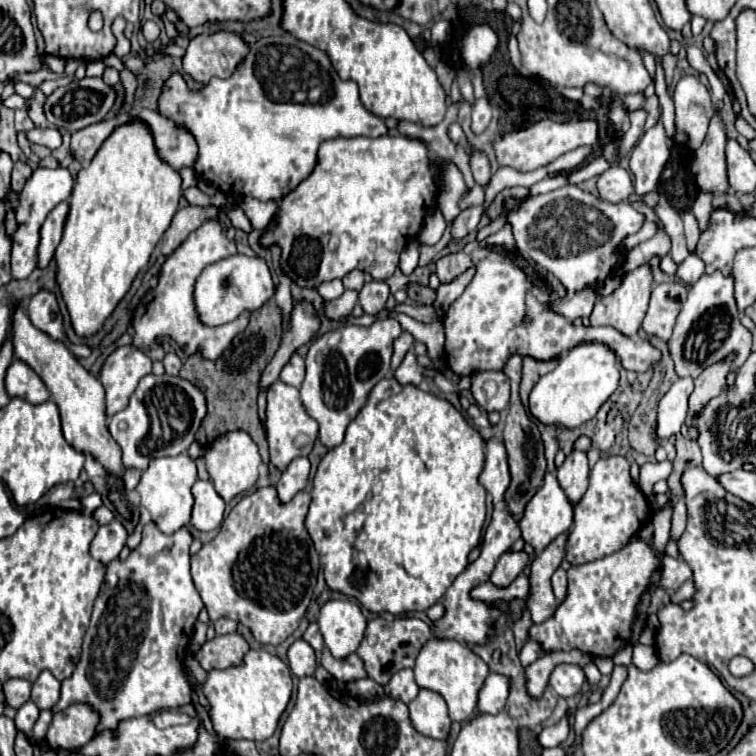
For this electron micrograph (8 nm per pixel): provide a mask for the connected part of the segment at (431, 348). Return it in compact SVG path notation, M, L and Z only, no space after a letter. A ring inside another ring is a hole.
M395 314L395 318L399 320L401 328L407 330L409 334L413 334L415 340L423 342L427 346L427 356L431 360L437 360L443 354L443 344L445 344L445 334L443 334L443 324L441 318L437 318L431 324L421 324L405 314Z

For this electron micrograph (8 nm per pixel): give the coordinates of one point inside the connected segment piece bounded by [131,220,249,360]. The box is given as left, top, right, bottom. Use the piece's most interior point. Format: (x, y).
(168, 310)

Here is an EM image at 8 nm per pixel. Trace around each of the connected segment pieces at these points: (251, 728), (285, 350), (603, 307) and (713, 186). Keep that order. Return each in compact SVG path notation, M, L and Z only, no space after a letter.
M251 650L241 668L211 670L203 692L211 702L211 722L219 738L247 738L267 740L279 724L293 692L291 670L277 656L267 650Z
M303 302L303 304L295 304L293 314L291 314L291 324L285 328L283 332L283 340L281 346L277 350L277 354L273 356L273 360L267 364L267 368L263 370L261 378L259 378L259 390L267 390L277 378L281 368L287 364L289 356L305 342L311 340L313 332L319 328L319 318L313 310L311 304Z
M649 266L629 272L611 296L599 298L591 312L591 326L613 326L621 334L633 336L647 314L651 282Z
M719 112L711 118L709 132L699 150L695 150L695 160L691 172L701 190L705 192L727 192L727 170L725 170L725 122Z

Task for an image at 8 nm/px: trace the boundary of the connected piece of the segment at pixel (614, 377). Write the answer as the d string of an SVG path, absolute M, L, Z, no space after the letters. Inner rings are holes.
M579 344L569 350L557 368L545 374L529 394L529 412L545 426L577 428L591 420L619 384L619 364L603 344Z

